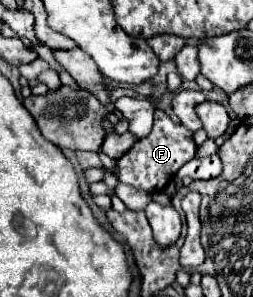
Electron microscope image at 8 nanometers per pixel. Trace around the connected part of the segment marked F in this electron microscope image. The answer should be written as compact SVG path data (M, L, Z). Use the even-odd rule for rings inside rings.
M159 111L159 117L155 115L155 125L153 131L139 139L129 151L125 151L115 163L115 177L125 183L131 185L135 189L143 189L147 193L159 193L167 187L167 183L173 179L173 175L195 157L195 141L193 141L193 133L189 129L185 129L183 125L173 123L163 111Z

